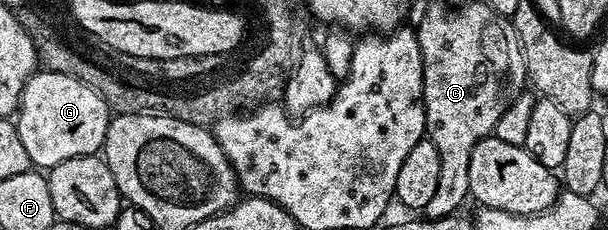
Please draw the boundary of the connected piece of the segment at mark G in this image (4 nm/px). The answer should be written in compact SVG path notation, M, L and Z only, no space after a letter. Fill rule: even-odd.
M45 69L31 75L16 112L20 141L38 169L55 167L72 157L99 154L106 146L111 118L110 106L88 85L76 81L76 77Z

